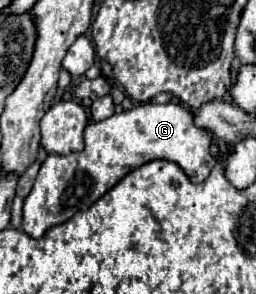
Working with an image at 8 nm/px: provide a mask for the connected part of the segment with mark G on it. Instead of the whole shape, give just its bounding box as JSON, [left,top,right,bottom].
[22,102,232,238]

